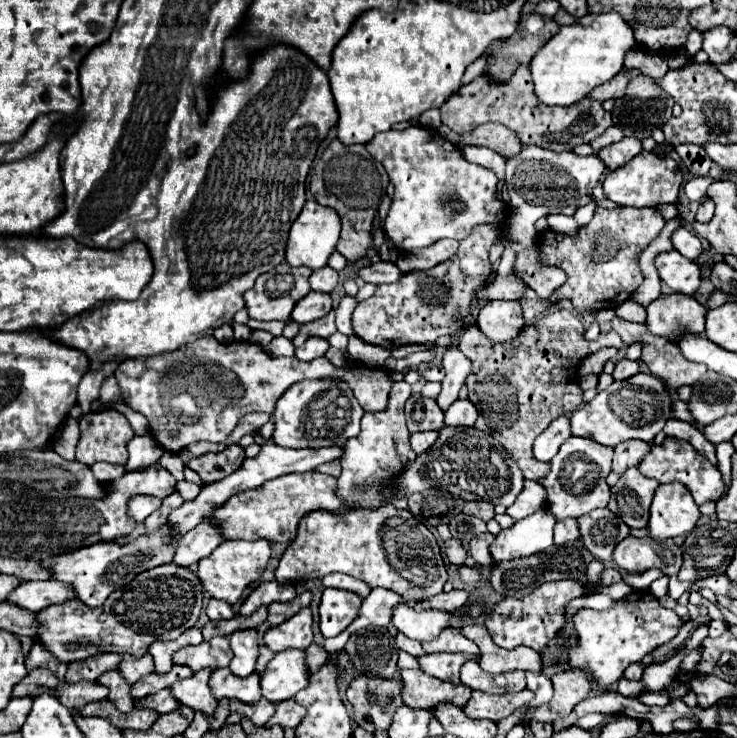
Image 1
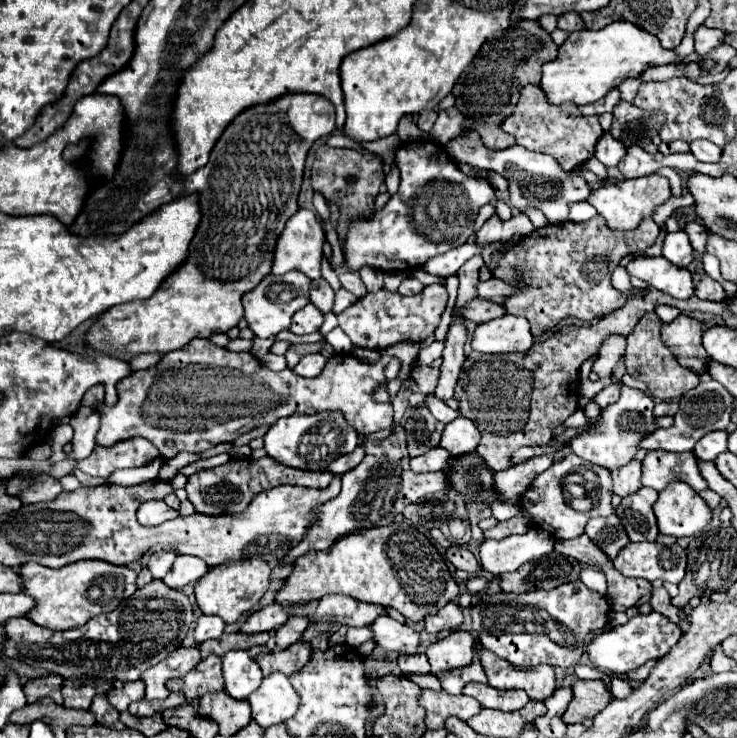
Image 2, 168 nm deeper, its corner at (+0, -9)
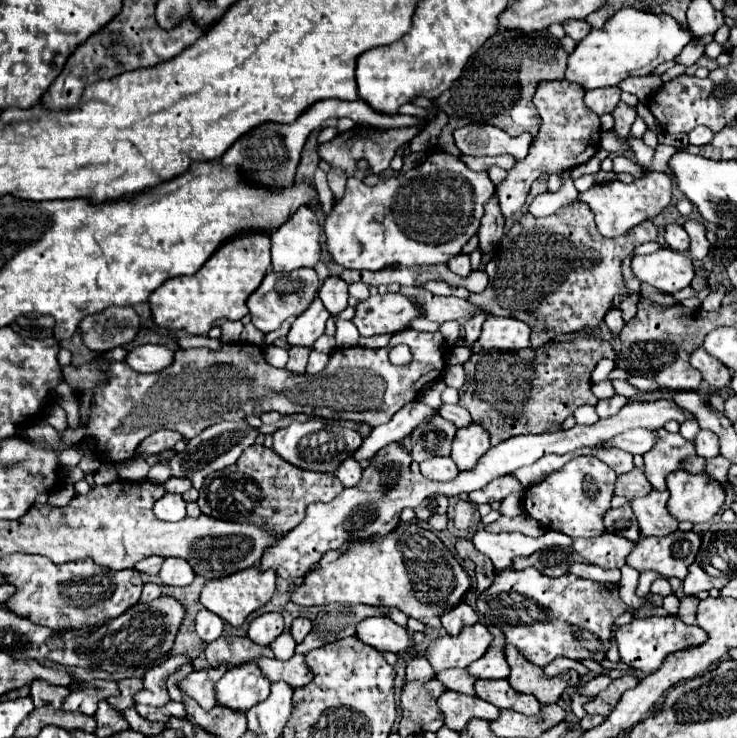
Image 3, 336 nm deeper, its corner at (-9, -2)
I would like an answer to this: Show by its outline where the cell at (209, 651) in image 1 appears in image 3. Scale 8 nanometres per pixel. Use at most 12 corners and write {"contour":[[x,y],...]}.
{"contour":[[227,667],[187,675],[179,689],[205,711],[213,709],[213,685]]}

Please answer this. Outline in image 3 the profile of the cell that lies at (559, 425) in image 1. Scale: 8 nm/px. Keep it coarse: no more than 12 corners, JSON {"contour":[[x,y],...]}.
{"contour":[[503,475],[483,489],[471,491],[475,505],[503,501],[509,493],[521,491],[523,485]]}

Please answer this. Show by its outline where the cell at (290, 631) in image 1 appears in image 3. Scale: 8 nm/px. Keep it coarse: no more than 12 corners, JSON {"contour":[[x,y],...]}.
{"contour":[[303,655],[289,661],[261,657],[257,667],[271,681],[293,689],[311,681]]}

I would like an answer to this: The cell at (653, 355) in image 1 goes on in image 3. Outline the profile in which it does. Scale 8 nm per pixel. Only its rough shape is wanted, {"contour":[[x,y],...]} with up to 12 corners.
{"contour":[[639,299],[619,367],[695,391],[699,347],[683,305]]}

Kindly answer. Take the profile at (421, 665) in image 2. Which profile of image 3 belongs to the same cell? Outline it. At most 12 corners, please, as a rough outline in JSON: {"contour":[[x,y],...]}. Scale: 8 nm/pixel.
{"contour":[[425,657],[407,665],[407,681],[427,683],[435,675]]}

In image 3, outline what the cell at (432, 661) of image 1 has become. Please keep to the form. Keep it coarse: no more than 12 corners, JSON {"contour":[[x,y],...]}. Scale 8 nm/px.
{"contour":[[487,627],[489,651],[469,667],[479,679],[505,679],[505,635]]}

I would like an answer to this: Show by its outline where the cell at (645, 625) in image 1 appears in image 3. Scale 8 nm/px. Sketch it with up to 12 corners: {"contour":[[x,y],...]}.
{"contour":[[647,617],[615,633],[621,661],[645,675],[707,641],[679,617]]}

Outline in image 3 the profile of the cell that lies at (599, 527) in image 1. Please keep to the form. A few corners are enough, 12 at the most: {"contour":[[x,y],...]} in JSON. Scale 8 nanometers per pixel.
{"contour":[[625,503],[605,513],[609,533],[639,539],[639,523]]}

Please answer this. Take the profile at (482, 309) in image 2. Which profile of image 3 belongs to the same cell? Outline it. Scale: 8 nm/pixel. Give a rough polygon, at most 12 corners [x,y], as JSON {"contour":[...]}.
{"contour":[[401,286],[421,315],[435,323],[481,313],[465,299]]}

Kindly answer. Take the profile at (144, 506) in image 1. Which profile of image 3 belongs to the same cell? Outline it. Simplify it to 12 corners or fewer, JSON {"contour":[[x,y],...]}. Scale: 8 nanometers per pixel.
{"contour":[[167,493],[153,511],[161,521],[181,521],[185,501]]}

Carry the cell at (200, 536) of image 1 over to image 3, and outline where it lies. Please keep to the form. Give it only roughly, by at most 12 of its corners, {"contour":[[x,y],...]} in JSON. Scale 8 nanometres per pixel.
{"contour":[[165,559],[157,575],[165,585],[187,587],[195,579],[189,563]]}

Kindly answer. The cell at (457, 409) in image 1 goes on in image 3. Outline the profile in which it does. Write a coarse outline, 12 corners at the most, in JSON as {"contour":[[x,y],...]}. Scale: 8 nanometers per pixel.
{"contour":[[479,423],[457,431],[451,459],[471,471],[489,451],[489,433]]}

